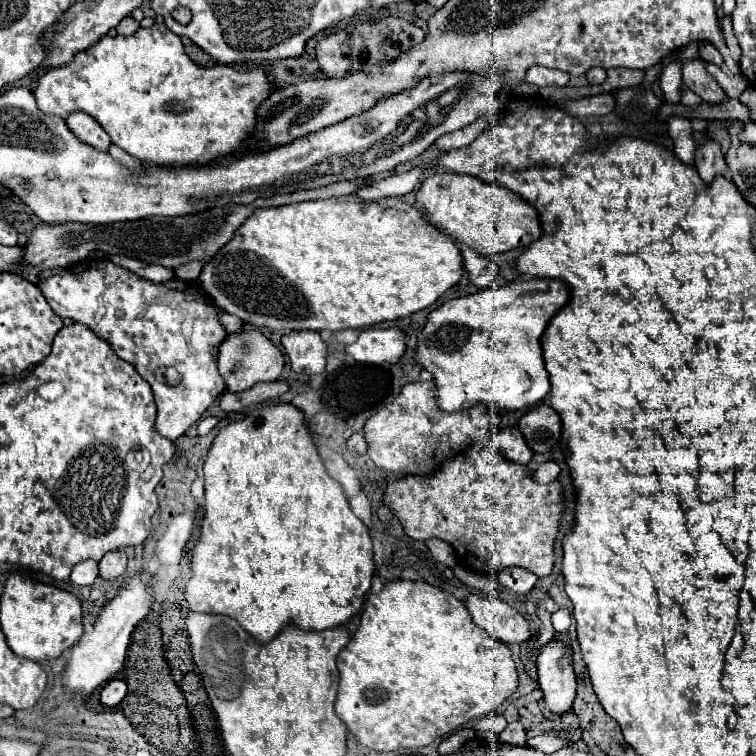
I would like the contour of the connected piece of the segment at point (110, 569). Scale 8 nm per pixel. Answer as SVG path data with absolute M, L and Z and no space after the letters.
M119 549L105 553L103 559L99 561L99 575L109 581L121 577L125 573L125 569L127 569L127 557Z

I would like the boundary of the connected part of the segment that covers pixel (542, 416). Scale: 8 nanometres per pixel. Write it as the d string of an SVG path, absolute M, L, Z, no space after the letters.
M541 403L519 419L519 429L533 453L549 453L561 435L561 419L555 409Z

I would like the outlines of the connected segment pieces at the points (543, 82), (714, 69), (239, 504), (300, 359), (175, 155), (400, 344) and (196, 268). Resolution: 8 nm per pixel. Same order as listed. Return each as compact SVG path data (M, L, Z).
M529 67L529 71L525 73L525 83L537 85L537 87L563 87L569 81L569 75L565 71L559 69L547 69L547 67Z
M705 63L705 69L709 71L709 75L713 75L717 79L717 83L723 87L723 91L733 97L733 99L739 99L741 93L749 87L749 81L741 75L741 73L735 73L733 77L731 75L725 75L717 65L713 63Z
M291 403L261 405L253 413L257 417L247 415L247 417L223 427L207 451L207 457L205 457L205 497L207 497L205 519L203 519L201 537L193 549L191 579L187 581L187 603L189 603L191 611L221 613L221 615L229 615L229 617L237 619L247 633L251 633L257 641L265 643L265 641L271 641L279 633L279 629L291 621L307 631L323 631L323 629L347 623L361 609L361 605L365 601L365 595L371 587L371 579L375 573L375 563L373 563L373 541L369 537L369 529L351 511L343 487L333 477L327 475L327 471L321 463L319 451L309 433L305 413L297 407L293 407Z
M291 331L283 335L281 345L295 373L323 373L327 363L327 345L317 331Z
M163 23L149 29L139 29L135 35L109 37L103 35L97 45L79 51L67 65L53 67L37 79L33 91L37 107L47 115L67 117L73 111L83 111L97 119L109 133L111 141L137 157L145 165L185 165L207 163L221 155L237 151L255 125L255 109L271 93L267 75L255 71L235 71L233 67L215 65L211 69L197 67L183 49L179 35L169 31Z
M365 329L355 343L347 345L347 353L353 355L357 363L365 365L397 363L397 359L405 353L405 341L403 333L395 339L395 331L399 329Z
M189 263L189 265L181 267L179 271L175 269L175 275L177 275L179 279L183 279L183 281L195 281L195 279L199 277L199 273L201 273L201 267L203 267L203 265L199 265L199 263Z

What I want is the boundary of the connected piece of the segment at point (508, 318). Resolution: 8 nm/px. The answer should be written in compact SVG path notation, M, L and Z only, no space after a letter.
M529 279L526 281L517 281L517 283L504 284L503 287L492 286L485 289L485 291L467 295L467 297L451 299L451 301L443 303L441 307L433 309L427 315L427 323L425 323L425 327L423 327L423 331L421 331L419 339L417 339L417 349L415 349L415 361L417 361L417 365L423 367L425 371L429 371L433 375L437 397L431 401L431 405L437 407L437 409L441 409L441 411L447 411L447 413L457 413L457 411L463 411L463 409L475 407L475 405L483 405L483 407L497 409L497 411L517 411L517 409L527 409L527 407L533 407L533 405L541 403L545 399L545 395L549 393L551 385L549 385L549 373L545 371L545 365L543 365L543 351L541 351L541 345L539 345L539 337L545 331L545 327L551 321L551 317L567 303L567 299L569 299L569 291L567 291L565 283L553 281L553 279Z

